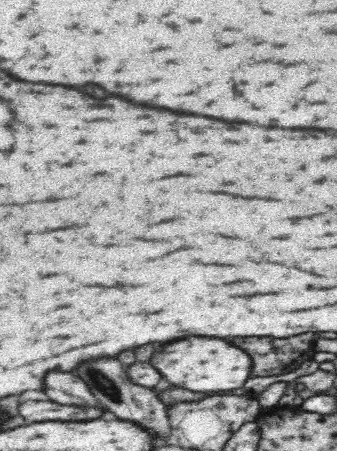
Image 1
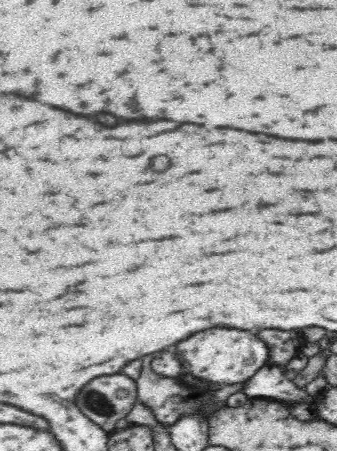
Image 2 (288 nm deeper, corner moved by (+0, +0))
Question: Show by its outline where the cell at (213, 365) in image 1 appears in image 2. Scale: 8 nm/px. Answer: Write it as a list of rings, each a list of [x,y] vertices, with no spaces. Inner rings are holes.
[[[238,328],[204,330],[178,344],[178,358],[186,372],[222,384],[240,384],[248,380],[254,372],[258,372],[260,366],[268,362],[268,356],[268,344],[264,344],[256,334]]]

